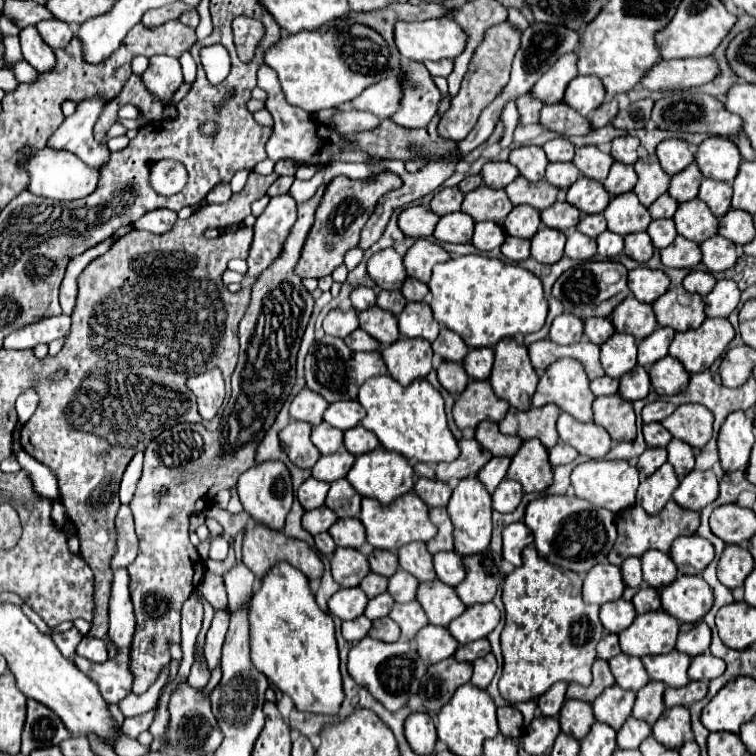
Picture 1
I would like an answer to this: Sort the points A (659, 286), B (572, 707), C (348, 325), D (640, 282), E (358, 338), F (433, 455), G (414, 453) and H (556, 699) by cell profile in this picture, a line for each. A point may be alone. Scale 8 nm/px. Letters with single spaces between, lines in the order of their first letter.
A D
B
C
E
F G
H

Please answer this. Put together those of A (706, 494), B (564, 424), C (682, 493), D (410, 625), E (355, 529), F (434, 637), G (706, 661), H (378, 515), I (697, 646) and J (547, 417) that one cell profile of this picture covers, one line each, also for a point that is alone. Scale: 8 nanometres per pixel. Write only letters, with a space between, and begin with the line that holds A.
A C
B
D
E
F
G
H
I
J

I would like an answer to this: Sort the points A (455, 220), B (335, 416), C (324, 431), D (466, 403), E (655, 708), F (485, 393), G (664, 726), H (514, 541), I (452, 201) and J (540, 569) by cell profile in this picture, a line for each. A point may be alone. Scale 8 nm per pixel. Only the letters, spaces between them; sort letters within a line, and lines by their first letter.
A
B
C
D F
E
G
H
I
J

